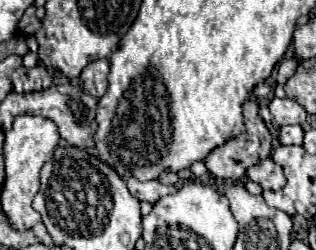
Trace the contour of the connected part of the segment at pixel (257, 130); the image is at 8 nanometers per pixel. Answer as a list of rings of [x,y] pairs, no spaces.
[[[254,99],[244,103],[244,123],[246,123],[246,131],[244,135],[240,135],[238,139],[228,141],[222,147],[216,147],[206,159],[206,167],[214,177],[220,179],[232,179],[232,181],[244,181],[246,179],[246,169],[252,165],[258,165],[262,159],[270,157],[272,151],[272,135],[268,131],[268,127],[264,125],[262,117],[258,115],[258,103]]]

